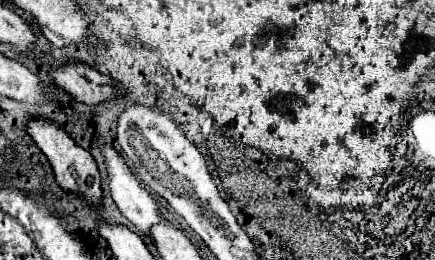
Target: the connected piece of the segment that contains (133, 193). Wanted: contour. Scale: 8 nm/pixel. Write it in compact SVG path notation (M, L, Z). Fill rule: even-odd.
M96 140L96 146L106 162L112 200L134 226L138 226L144 234L148 234L148 228L154 226L160 218L156 200L144 188L144 184L132 174L126 160L112 144Z

